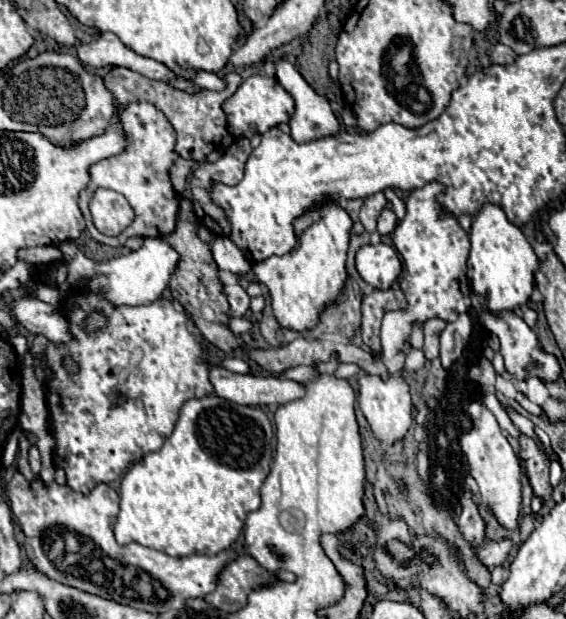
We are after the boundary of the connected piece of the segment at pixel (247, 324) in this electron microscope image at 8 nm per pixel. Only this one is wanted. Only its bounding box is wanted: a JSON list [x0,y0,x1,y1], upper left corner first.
[230,317,252,333]

